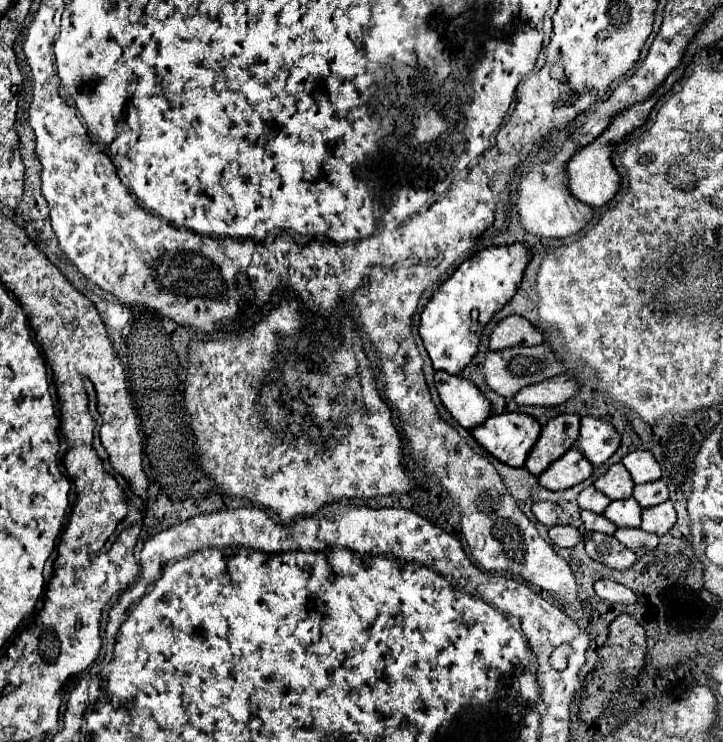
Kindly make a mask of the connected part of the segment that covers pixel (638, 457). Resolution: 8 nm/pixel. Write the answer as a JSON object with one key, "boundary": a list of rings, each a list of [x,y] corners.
{"boundary":[[[633,451],[627,457],[623,457],[623,465],[631,473],[631,479],[639,483],[651,483],[661,479],[661,467],[651,455],[651,451]]]}

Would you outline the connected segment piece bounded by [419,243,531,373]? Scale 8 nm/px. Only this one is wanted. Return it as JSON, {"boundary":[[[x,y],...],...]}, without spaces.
{"boundary":[[[521,243],[507,247],[485,247],[465,259],[431,295],[431,301],[421,313],[419,335],[437,371],[459,373],[473,359],[485,323],[515,295],[529,259],[531,255]]]}

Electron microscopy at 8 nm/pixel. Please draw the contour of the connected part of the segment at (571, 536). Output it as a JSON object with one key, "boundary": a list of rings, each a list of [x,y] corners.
{"boundary":[[[557,525],[549,529],[549,537],[557,547],[575,547],[581,541],[581,533],[571,525]]]}

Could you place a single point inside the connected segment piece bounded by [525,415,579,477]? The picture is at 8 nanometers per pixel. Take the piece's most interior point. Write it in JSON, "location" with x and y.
{"location":[559,434]}

